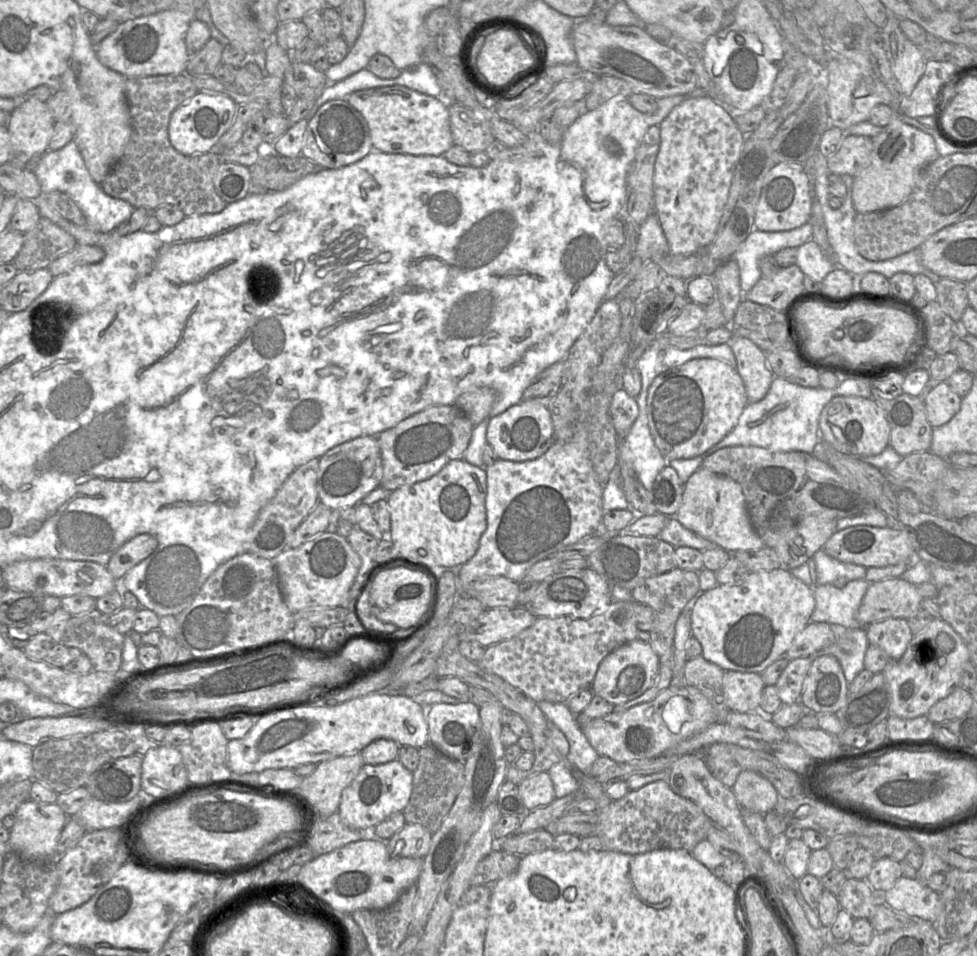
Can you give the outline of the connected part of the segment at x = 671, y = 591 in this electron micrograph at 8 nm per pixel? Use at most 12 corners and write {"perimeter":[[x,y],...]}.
{"perimeter":[[679,567],[632,590],[655,613],[650,644],[673,667],[676,622],[700,593],[699,571]]}

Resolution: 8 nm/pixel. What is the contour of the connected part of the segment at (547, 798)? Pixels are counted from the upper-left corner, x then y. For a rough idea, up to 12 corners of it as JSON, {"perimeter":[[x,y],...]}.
{"perimeter":[[548,772],[518,784],[529,811],[545,807],[556,799]]}

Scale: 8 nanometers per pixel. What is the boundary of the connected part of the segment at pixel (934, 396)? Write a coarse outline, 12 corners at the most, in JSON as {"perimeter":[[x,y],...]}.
{"perimeter":[[946,382],[925,400],[930,425],[950,421],[961,400]]}

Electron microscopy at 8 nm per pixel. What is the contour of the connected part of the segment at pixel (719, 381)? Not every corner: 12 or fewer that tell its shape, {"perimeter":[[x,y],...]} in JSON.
{"perimeter":[[696,358],[649,386],[667,462],[720,442],[749,403],[736,368]]}

